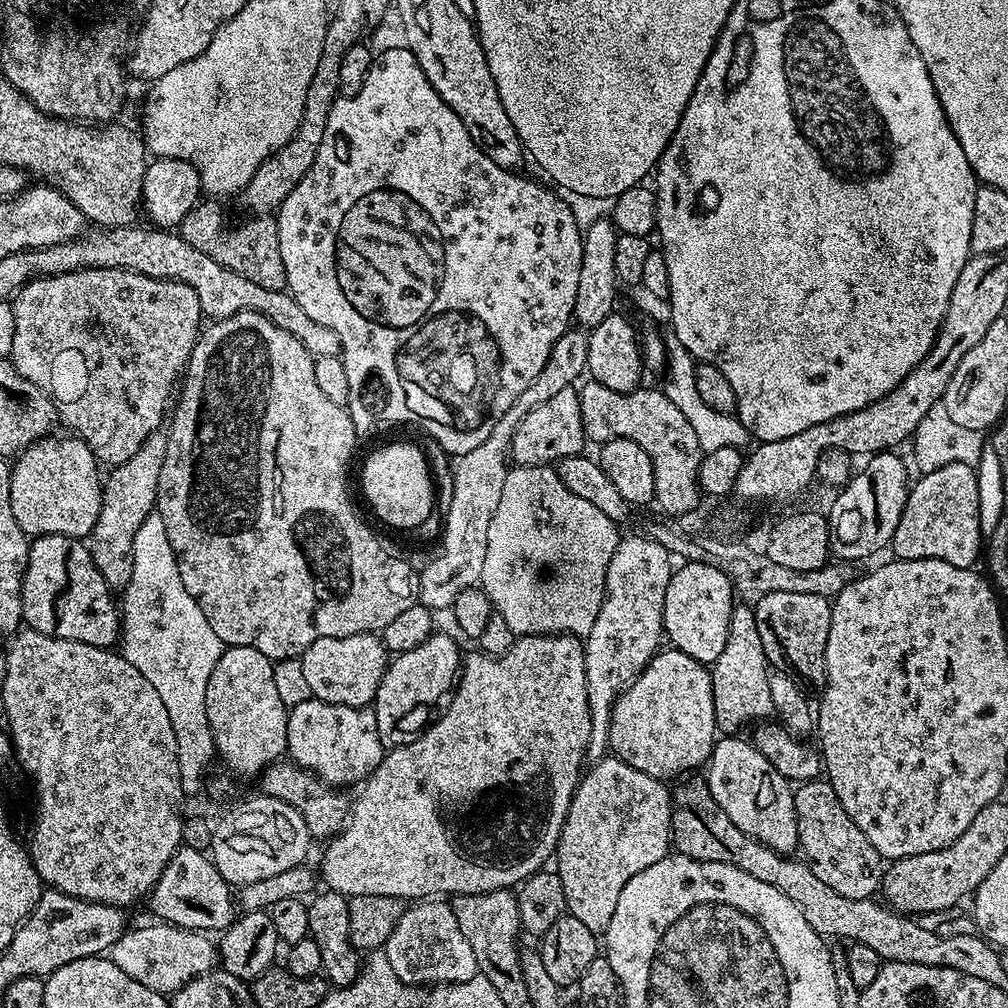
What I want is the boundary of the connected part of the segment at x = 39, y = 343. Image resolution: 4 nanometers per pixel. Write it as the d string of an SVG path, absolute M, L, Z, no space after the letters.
M81 270L63 272L57 276L42 276L39 280L23 284L19 291L11 297L10 303L14 312L14 346L10 359L12 365L18 370L18 374L22 374L22 378L34 382L34 386L41 388L52 399L59 419L65 420L72 427L69 429L84 440L86 446L90 446L90 450L101 465L115 466L134 458L134 454L138 454L142 442L161 427L160 422L163 418L165 421L164 403L168 400L168 391L171 390L172 383L174 383L174 388L178 377L188 367L192 348L196 345L202 331L202 323L200 324L202 313L198 294L194 294L194 290L190 290L190 286L177 280L159 280L150 278L146 274L127 270Z

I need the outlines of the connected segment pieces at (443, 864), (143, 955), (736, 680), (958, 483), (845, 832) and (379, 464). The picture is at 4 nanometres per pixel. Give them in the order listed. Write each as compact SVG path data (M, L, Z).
M563 634L522 636L514 641L504 656L485 656L483 652L473 650L469 656L467 653L463 657L451 696L447 701L448 709L441 716L439 713L415 740L385 751L380 765L363 781L359 789L361 792L357 794L356 800L354 796L350 804L350 822L345 823L343 832L327 841L328 849L324 852L324 861L320 868L318 867L319 875L329 889L340 892L347 898L362 894L386 894L405 902L416 902L421 898L444 894L440 892L448 892L449 897L486 894L490 890L515 889L527 876L541 871L547 865L544 864L547 860L549 863L553 859L556 844L560 841L560 831L570 810L572 796L586 764L590 742L590 702L586 692L583 643L577 637Z
M152 922L150 926L125 931L110 949L110 959L136 982L155 992L171 994L194 977L211 971L218 962L218 948L215 941L205 933Z
M737 603L732 609L730 634L726 638L726 650L718 654L716 661L710 665L712 673L712 689L714 690L714 710L716 726L721 733L736 734L757 722L764 722L775 713L774 698L770 698L770 665L766 658L766 650L762 650L762 637L758 634L758 622L755 611L744 604Z
M950 462L942 470L925 472L908 490L898 530L894 530L890 552L897 560L934 558L959 568L973 567L982 556L979 528L977 469L970 464Z
M824 778L805 780L793 791L792 797L798 822L799 851L810 866L810 870L814 870L814 874L818 874L818 878L822 878L822 882L826 882L826 886L838 890L838 894L846 894L846 898L867 900L875 897L882 888L886 871L885 861L878 854L878 850L874 850L874 846L870 846L870 838L866 838L866 834L862 834L862 830L858 830L854 818L850 818L850 814L846 814L842 802L838 802L838 794L834 794L834 786L830 786L827 779Z
M384 444L374 449L364 460L360 484L373 514L392 528L416 528L426 522L434 510L432 472L423 450L416 444Z

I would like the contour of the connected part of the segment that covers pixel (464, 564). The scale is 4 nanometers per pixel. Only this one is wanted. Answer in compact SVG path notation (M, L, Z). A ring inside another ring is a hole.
M572 326L562 333L558 342L546 358L546 366L538 370L538 378L514 400L514 405L502 414L490 432L490 437L481 445L467 451L455 459L452 474L452 490L448 508L444 510L441 535L438 540L440 550L434 555L417 577L417 599L434 612L449 609L461 590L475 587L481 578L486 560L486 545L489 538L490 521L502 498L506 474L509 469L512 440L518 423L536 406L542 406L554 394L573 387L585 375L588 366L588 332L583 327Z

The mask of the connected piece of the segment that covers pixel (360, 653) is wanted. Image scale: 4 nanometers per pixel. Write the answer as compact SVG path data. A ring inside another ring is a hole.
M363 632L350 634L350 638L318 638L299 659L315 699L338 706L367 708L376 699L390 653L379 635Z

